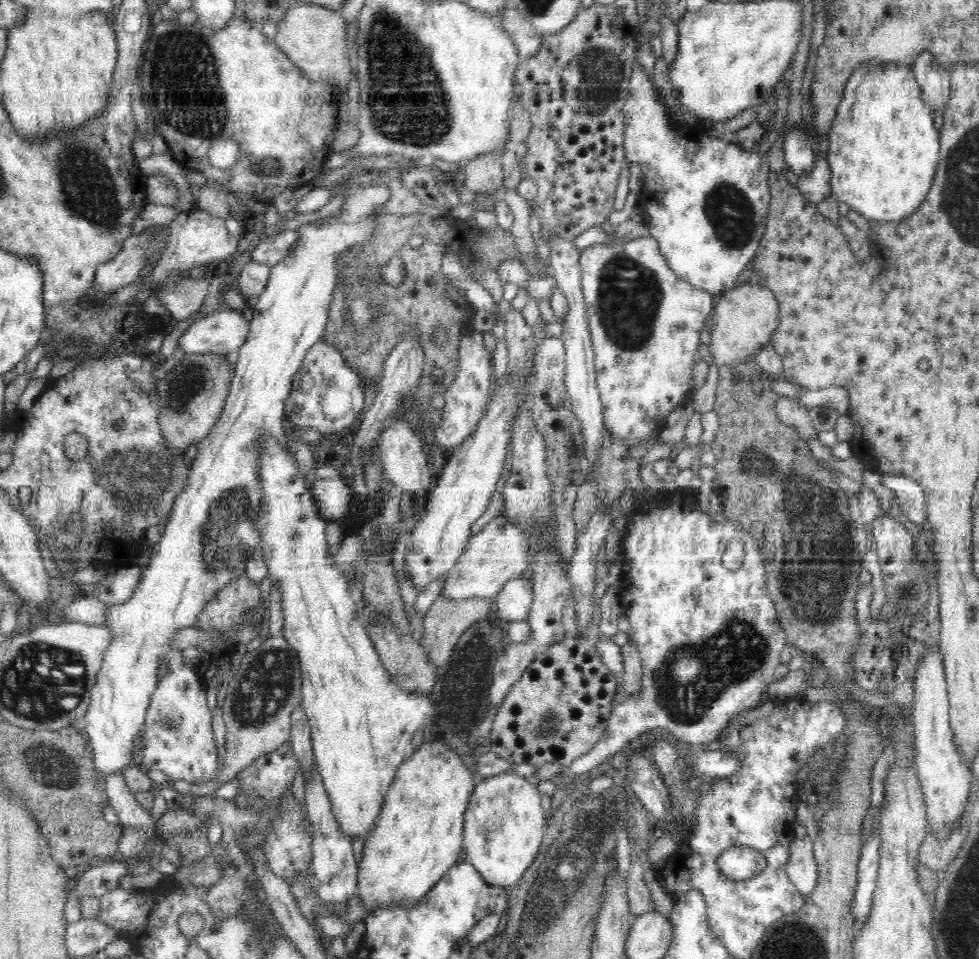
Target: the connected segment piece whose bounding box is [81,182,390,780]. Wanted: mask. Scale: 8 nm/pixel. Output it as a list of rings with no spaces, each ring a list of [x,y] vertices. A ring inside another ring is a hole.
[[[375,182],[368,183],[364,187],[354,187],[343,192],[344,194],[347,193],[347,198],[343,202],[343,205],[338,212],[342,212],[342,214],[340,214],[337,219],[332,219],[319,227],[314,227],[314,225],[303,226],[298,231],[299,238],[289,250],[288,256],[271,268],[266,288],[264,288],[264,292],[258,296],[257,304],[249,313],[250,322],[248,336],[246,337],[246,342],[244,342],[244,345],[240,346],[240,349],[235,355],[235,372],[229,384],[229,393],[227,394],[223,411],[219,414],[218,420],[214,423],[210,434],[208,434],[206,438],[203,438],[197,444],[197,452],[192,461],[191,469],[187,474],[187,483],[185,489],[182,490],[182,492],[174,499],[172,505],[172,514],[170,514],[170,519],[165,524],[165,532],[162,534],[162,538],[158,540],[158,543],[153,546],[154,554],[152,558],[150,558],[148,566],[144,567],[144,574],[142,575],[142,578],[140,578],[140,584],[136,586],[134,594],[132,594],[132,596],[130,596],[126,602],[107,606],[107,619],[103,625],[110,629],[111,637],[113,639],[111,640],[111,645],[108,645],[106,654],[104,654],[104,660],[102,660],[100,672],[97,674],[96,684],[91,690],[91,701],[88,710],[86,711],[86,714],[81,722],[93,750],[93,765],[95,771],[97,774],[99,774],[99,776],[104,776],[104,780],[106,776],[112,776],[114,772],[122,772],[122,770],[126,770],[126,768],[130,768],[130,766],[140,764],[139,757],[137,756],[137,752],[134,748],[134,738],[136,738],[136,736],[138,736],[138,734],[144,728],[145,716],[149,707],[149,702],[159,681],[158,672],[161,666],[160,660],[164,659],[167,653],[173,648],[173,646],[170,644],[174,642],[176,634],[178,634],[182,628],[195,626],[196,618],[198,618],[198,614],[202,612],[202,608],[204,608],[208,602],[216,599],[217,595],[226,586],[229,586],[233,582],[232,580],[234,580],[234,578],[238,578],[240,574],[244,574],[248,562],[255,555],[257,555],[260,537],[258,537],[258,533],[256,533],[257,526],[254,518],[256,518],[256,514],[258,514],[258,510],[260,510],[259,504],[261,497],[261,480],[259,480],[259,474],[257,473],[259,469],[259,454],[261,452],[259,452],[259,448],[257,448],[257,438],[260,435],[270,433],[270,435],[276,437],[276,439],[278,439],[278,441],[280,441],[280,443],[282,443],[282,445],[284,445],[284,447],[286,447],[286,449],[289,451],[287,439],[284,436],[286,428],[284,416],[285,402],[287,401],[288,395],[291,393],[293,376],[296,374],[296,372],[298,372],[306,353],[323,338],[324,329],[327,327],[327,322],[329,321],[329,306],[334,298],[333,292],[335,291],[337,285],[337,272],[339,271],[337,270],[337,260],[344,254],[344,252],[354,247],[355,244],[366,242],[373,235],[373,230],[375,229],[375,218],[380,215],[377,214],[374,209],[382,206],[390,198],[390,190],[387,187],[384,187],[381,183]]]

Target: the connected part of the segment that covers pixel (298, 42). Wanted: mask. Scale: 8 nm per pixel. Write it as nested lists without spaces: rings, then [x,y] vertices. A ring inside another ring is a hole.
[[[297,2],[278,22],[274,42],[304,73],[306,79],[324,81],[330,89],[344,97],[348,83],[352,81],[355,66],[351,61],[351,46],[347,42],[345,26],[345,20],[339,11],[312,3]]]

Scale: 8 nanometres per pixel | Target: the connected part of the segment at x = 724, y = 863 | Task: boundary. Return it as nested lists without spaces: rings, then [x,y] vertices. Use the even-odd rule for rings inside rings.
[[[736,846],[719,858],[717,869],[729,878],[748,880],[766,867],[761,852],[748,846]]]

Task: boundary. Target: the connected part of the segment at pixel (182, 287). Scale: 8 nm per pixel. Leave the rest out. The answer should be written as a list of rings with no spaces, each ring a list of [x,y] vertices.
[[[207,270],[204,278],[193,279],[190,277],[169,288],[154,287],[149,292],[156,292],[156,296],[170,313],[169,317],[177,322],[184,321],[200,310],[202,302],[208,294],[210,278],[212,278],[211,270]]]

